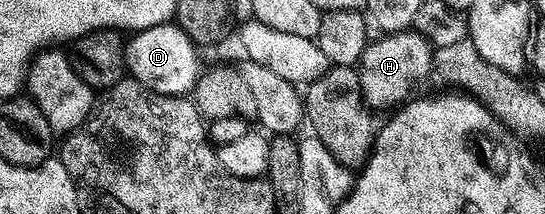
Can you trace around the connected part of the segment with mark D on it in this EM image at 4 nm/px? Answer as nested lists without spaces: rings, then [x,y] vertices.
[[[178,23],[140,28],[132,36],[135,37],[128,39],[125,44],[130,79],[162,96],[187,96],[194,93],[195,84],[201,75],[201,52],[197,46],[195,49],[196,41]]]

